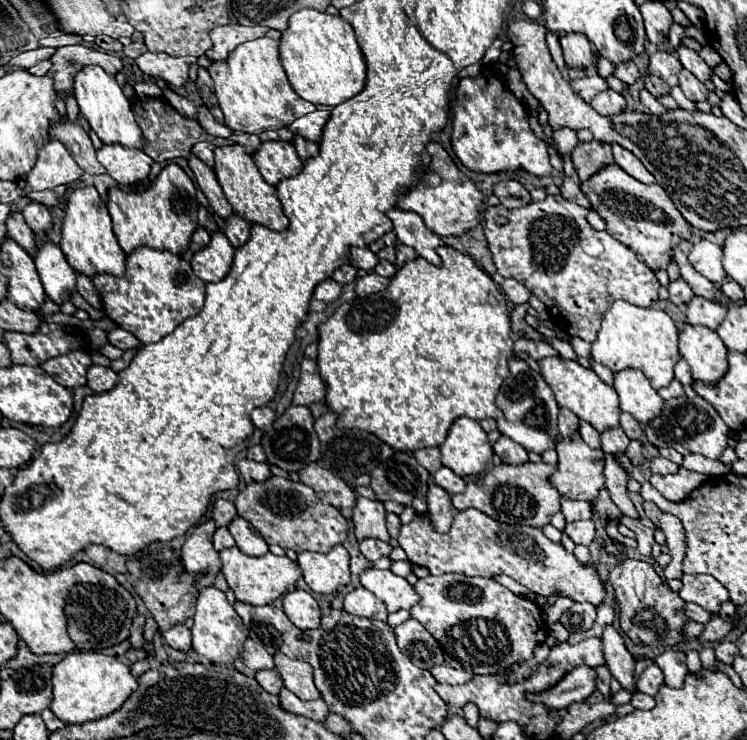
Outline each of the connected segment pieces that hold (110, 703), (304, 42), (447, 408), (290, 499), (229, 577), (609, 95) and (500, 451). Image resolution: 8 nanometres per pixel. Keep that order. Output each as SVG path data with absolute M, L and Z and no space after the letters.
M69 652L59 664L53 666L53 700L51 712L65 724L83 724L113 714L137 690L137 678L131 676L129 666L119 658L101 652Z
M303 8L289 18L289 28L279 42L279 54L293 90L311 104L339 106L359 94L365 86L365 58L353 28L327 12Z
M449 246L439 248L439 254L443 260L443 266L433 266L425 258L415 258L397 270L397 274L391 278L391 284L385 292L371 294L367 298L357 298L353 302L343 302L333 312L331 318L327 318L323 324L317 326L317 330L319 330L317 370L321 374L321 380L327 386L325 404L333 414L337 414L337 426L339 428L359 428L363 432L375 434L379 440L389 444L393 450L401 450L401 452L415 452L421 448L439 446L445 440L453 420L457 420L459 416L467 416L477 422L481 422L485 418L493 418L493 420L501 418L501 410L495 406L495 396L497 396L503 380L509 376L507 362L513 354L513 334L511 334L511 318L509 318L507 300L503 298L499 286L491 280L491 276L483 268L479 268L471 256L467 256L455 248L449 248Z
M271 476L261 484L247 484L235 498L235 508L241 518L257 528L267 544L291 548L297 554L305 550L325 554L333 546L343 544L349 532L349 522L337 508L321 502L317 494L303 482L285 480L279 476Z
M229 548L221 550L219 558L223 562L223 574L229 584L229 588L235 592L235 598L239 602L251 604L251 606L263 606L263 604L273 604L275 598L283 596L287 588L295 586L295 582L301 576L301 568L297 562L291 562L287 556L275 556L271 552L253 558L245 556L239 548Z
M605 90L601 94L597 94L593 100L591 100L591 106L599 112L599 114L621 114L625 110L625 98L621 94L617 94L615 90Z
M501 436L493 444L493 450L505 464L525 464L527 462L527 450L507 436Z

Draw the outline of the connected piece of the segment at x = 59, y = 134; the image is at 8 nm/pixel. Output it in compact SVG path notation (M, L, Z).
M71 120L59 122L51 126L51 138L65 144L69 154L75 158L75 162L87 172L87 174L105 174L105 168L95 158L95 148L91 144L91 138L87 132Z

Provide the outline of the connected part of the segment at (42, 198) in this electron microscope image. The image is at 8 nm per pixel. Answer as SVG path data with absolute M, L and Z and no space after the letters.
M57 186L57 188L51 188L51 190L43 190L43 192L31 192L29 198L33 202L39 202L39 204L47 206L47 208L53 208L53 206L59 204L59 200L65 194L65 190L67 190L65 186Z

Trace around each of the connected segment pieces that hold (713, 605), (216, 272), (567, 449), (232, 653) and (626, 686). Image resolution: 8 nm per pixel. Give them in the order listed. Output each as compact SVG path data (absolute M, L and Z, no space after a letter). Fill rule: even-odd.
M683 574L681 582L683 582L683 588L679 590L679 596L683 601L705 606L713 614L719 612L719 606L723 602L731 602L727 588L721 582L717 582L713 576Z
M223 232L211 234L209 246L195 252L189 260L193 274L199 276L203 282L219 282L227 276L233 264L235 248L229 244Z
M575 434L569 442L559 440L557 442L557 454L559 454L559 462L557 462L557 474L553 474L549 478L549 482L557 488L557 492L563 498L569 500L587 500L591 502L599 490L605 486L605 476L603 476L603 466L605 466L605 454L603 450L593 450L589 448L583 438L579 434Z
M209 586L199 594L193 620L195 624L191 628L191 642L193 642L193 650L199 656L205 656L213 664L227 664L227 666L231 666L241 656L243 642L247 640L247 630L221 590Z
M607 626L603 636L603 654L605 654L605 664L611 672L611 676L621 684L623 690L635 694L637 686L635 686L635 674L633 674L633 656L627 652L623 638L619 636L619 632L613 626Z

